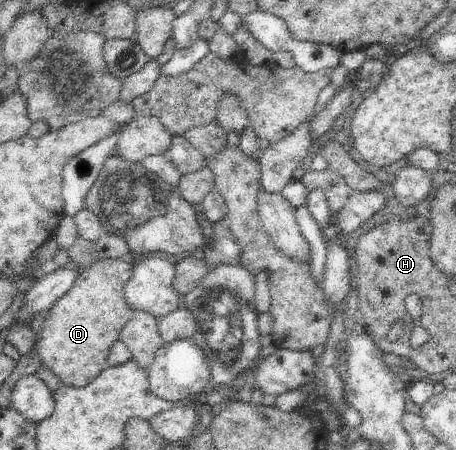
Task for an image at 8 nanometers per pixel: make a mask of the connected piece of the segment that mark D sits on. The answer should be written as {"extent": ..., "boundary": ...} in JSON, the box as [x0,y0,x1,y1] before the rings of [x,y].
{"extent":[34,259,136,387],"boundary":[[[122,259],[97,260],[86,268],[73,283],[67,294],[64,294],[50,308],[41,330],[41,339],[34,346],[45,367],[50,368],[67,387],[84,387],[101,374],[106,368],[105,360],[109,348],[119,338],[122,328],[136,315],[125,300],[124,290],[128,280],[133,276],[134,265]]]}

